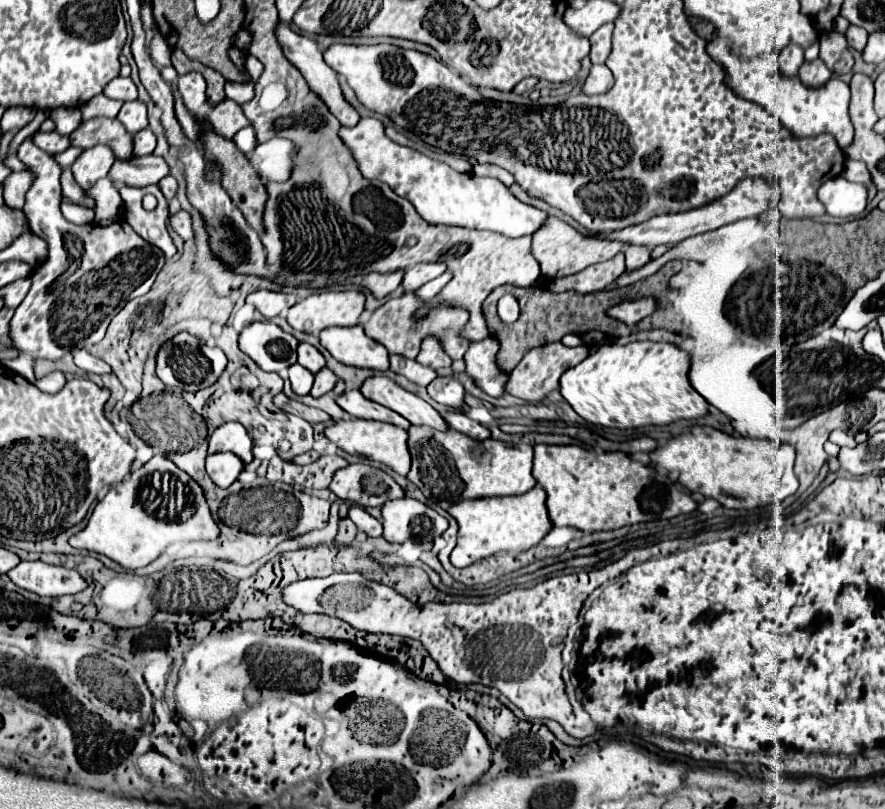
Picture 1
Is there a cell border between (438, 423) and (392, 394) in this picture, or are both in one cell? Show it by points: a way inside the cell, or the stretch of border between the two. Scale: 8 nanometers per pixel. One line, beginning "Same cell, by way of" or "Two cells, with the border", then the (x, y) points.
Same cell, by way of (414, 409)

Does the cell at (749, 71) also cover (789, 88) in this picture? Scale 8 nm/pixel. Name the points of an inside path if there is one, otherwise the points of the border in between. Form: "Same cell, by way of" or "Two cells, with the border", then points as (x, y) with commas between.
Same cell, by way of (753, 65), (762, 72), (769, 88)

